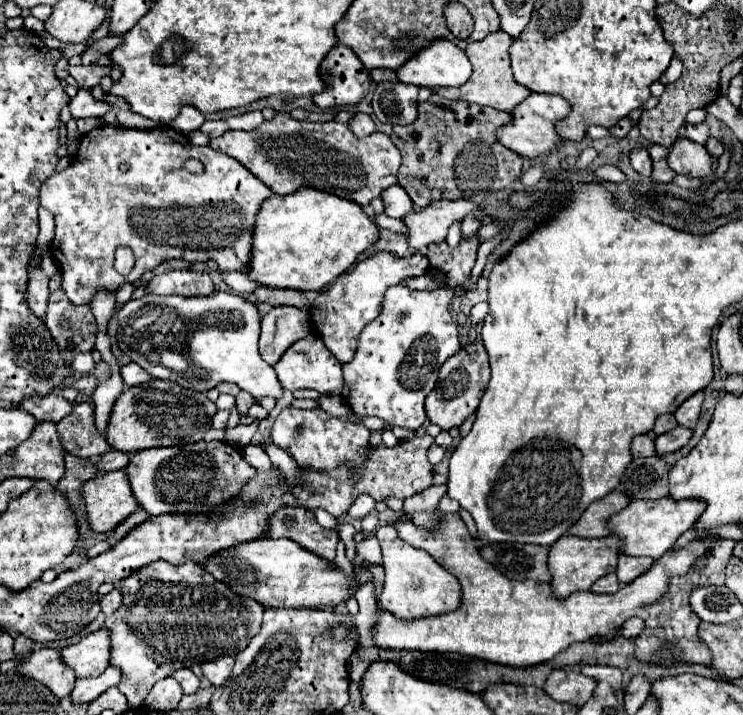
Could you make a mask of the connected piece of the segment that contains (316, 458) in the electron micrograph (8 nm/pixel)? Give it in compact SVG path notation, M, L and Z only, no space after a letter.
M284 408L272 426L272 438L302 468L330 470L346 462L352 462L358 468L362 468L362 460L366 456L366 448L370 440L370 430L362 422L336 418L336 416L326 414L320 408L314 408L314 410Z

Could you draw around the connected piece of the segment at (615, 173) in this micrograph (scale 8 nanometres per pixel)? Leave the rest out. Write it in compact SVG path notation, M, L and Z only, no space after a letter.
M604 165L595 170L599 180L605 182L622 183L627 181L625 174L615 166Z

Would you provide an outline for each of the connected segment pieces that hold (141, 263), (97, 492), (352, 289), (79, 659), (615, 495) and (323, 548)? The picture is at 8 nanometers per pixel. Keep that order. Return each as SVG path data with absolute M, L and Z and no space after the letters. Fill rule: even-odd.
M102 124L98 126L96 130L84 134L84 138L80 138L80 148L74 156L74 160L70 162L70 166L62 172L54 172L50 180L46 180L46 184L42 184L42 190L40 190L40 206L44 206L46 210L50 210L54 214L54 222L56 222L56 236L50 244L50 254L58 260L58 266L60 266L60 272L62 272L62 288L64 292L68 294L70 302L72 304L90 304L94 294L98 290L106 290L106 292L116 292L122 284L130 282L134 284L144 272L152 272L160 260L170 260L170 258L182 258L182 260L188 260L188 262L206 262L206 260L216 260L218 262L218 270L220 272L228 272L228 270L238 270L238 272L244 272L248 268L248 262L250 262L250 246L252 246L252 230L254 230L254 222L256 222L256 212L260 208L260 204L272 196L272 190L268 186L264 186L262 182L258 182L258 178L254 178L244 166L240 166L238 160L222 154L222 152L216 152L212 150L210 146L194 146L190 144L190 140L168 128L168 126L162 126L158 130L132 130L132 128L122 128L122 126L108 126L108 124ZM188 158L196 158L204 164L204 172L202 174L192 174L188 170L184 170L184 162ZM120 164L128 164L128 170L122 172L120 170ZM118 244L124 244L124 246L130 246L134 250L134 256L136 256L136 264L132 268L130 274L122 276L114 270L114 250L118 248Z
M124 470L106 472L88 480L84 484L84 502L90 528L102 534L114 530L138 508Z
M376 252L370 258L358 262L350 272L338 276L326 292L318 294L318 298L310 306L310 316L318 336L324 340L324 344L338 358L340 364L350 362L350 358L354 358L358 336L364 326L378 316L384 292L390 288L390 284L400 284L406 278L422 276L428 268L428 258L420 252L412 254L410 258L400 258L392 252Z
M100 628L80 642L62 648L62 658L76 672L76 678L102 674L110 666L110 630Z
M614 490L610 494L606 494L604 498L592 502L586 512L582 514L582 518L568 530L574 536L582 536L582 538L602 538L608 536L608 518L614 516L616 512L624 510L630 504L630 498L626 498L626 494L622 494L620 490Z
M282 508L270 524L270 538L290 538L304 546L306 550L322 556L324 560L334 560L336 558L336 544L338 544L338 534L336 530L326 530L322 528L314 512L306 508ZM286 518L290 518L294 524L286 524Z

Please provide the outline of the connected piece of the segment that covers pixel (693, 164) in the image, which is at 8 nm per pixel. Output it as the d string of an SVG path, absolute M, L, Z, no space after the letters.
M680 138L670 146L668 164L676 174L684 174L688 178L706 178L712 172L712 156L702 144L688 142Z

